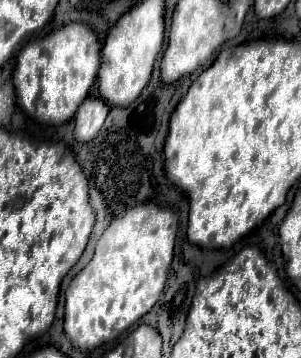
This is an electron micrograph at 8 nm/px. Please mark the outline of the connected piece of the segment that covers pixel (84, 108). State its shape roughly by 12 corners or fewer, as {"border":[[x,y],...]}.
{"border":[[86,98],[74,116],[76,140],[92,140],[110,104]]}

